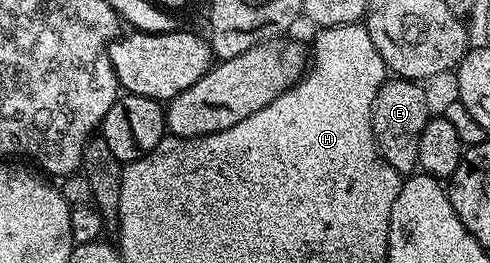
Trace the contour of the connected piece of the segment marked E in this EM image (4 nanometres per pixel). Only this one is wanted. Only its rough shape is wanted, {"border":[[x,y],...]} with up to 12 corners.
{"border":[[385,78],[372,110],[380,156],[401,173],[418,167],[428,95]]}

